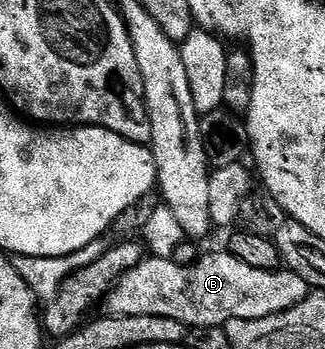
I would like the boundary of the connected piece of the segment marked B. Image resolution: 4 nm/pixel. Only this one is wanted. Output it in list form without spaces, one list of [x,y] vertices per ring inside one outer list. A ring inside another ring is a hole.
[[[230,251],[223,253],[204,252],[199,260],[191,265],[182,265],[170,257],[154,255],[144,256],[133,268],[125,270],[115,281],[113,288],[106,294],[105,304],[108,314],[141,315],[153,313],[162,317],[180,321],[184,327],[201,325],[223,325],[233,317],[267,317],[270,313],[280,313],[282,309],[296,305],[309,295],[308,278],[292,269],[262,269],[251,267],[241,259],[234,257]]]

